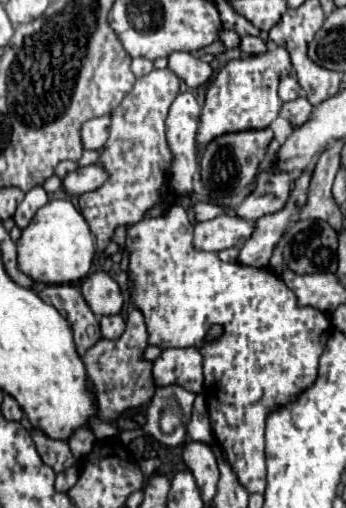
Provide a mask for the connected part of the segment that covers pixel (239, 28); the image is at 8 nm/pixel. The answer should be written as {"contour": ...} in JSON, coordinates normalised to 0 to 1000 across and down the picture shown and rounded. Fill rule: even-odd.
{"contour":[[[688,31],[682,35],[682,43],[676,43],[676,59],[694,67],[694,71],[746,71],[751,67],[751,59],[728,47],[728,43],[717,43],[705,31]]]}

